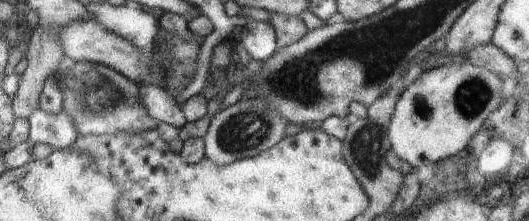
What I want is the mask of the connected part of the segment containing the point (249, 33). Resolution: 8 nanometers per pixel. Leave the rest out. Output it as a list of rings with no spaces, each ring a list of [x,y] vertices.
[[[249,21],[239,34],[240,42],[256,60],[268,60],[277,52],[277,36],[269,22]]]

